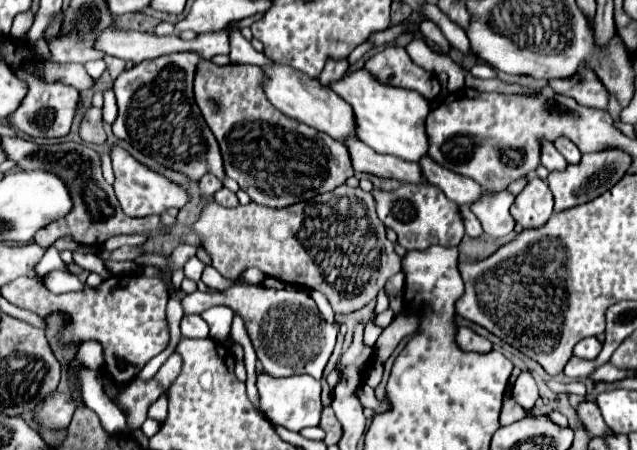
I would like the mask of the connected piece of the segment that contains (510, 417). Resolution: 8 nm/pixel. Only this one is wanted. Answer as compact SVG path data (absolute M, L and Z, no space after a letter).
M509 395L509 399L503 403L503 409L501 409L501 425L509 425L513 421L519 421L525 415L527 415L527 411L523 407L519 407L515 403L515 399L511 399L511 395Z

